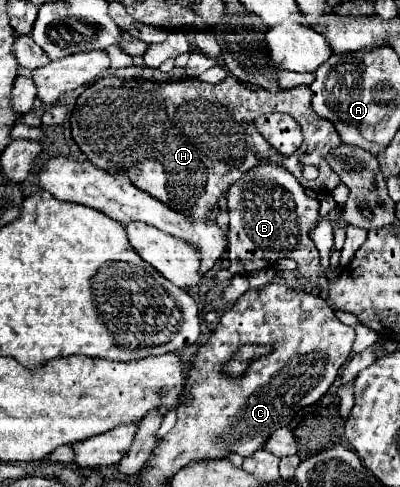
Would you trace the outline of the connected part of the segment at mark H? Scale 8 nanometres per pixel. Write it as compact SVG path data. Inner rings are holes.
M109 75L89 85L79 95L71 115L71 131L75 143L93 165L111 175L127 175L135 187L185 215L211 215L213 205L219 201L221 193L229 189L229 183L265 157L273 157L277 163L285 165L303 187L317 191L327 189L327 193L331 193L335 185L339 185L339 177L325 159L331 147L337 147L339 135L331 121L319 119L313 113L307 85L269 93L265 89L253 91L233 77L211 85L195 77L145 81ZM273 111L289 113L303 129L305 141L291 157L273 153L253 127L257 115ZM303 165L315 165L319 177L309 183L301 175Z

